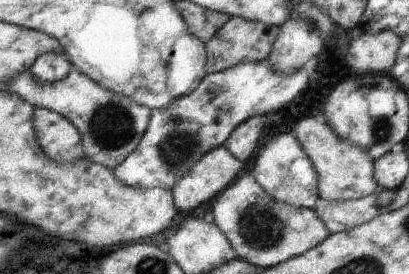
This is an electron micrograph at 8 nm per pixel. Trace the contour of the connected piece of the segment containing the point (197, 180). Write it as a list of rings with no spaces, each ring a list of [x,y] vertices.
[[[225,146],[214,148],[214,150],[210,150],[210,152],[204,154],[204,156],[190,168],[190,172],[188,172],[184,178],[180,178],[180,180],[172,186],[172,200],[174,200],[177,210],[182,214],[188,212],[188,210],[192,210],[192,208],[196,208],[196,206],[200,208],[204,202],[209,206],[218,194],[224,192],[224,190],[230,186],[230,183],[233,183],[234,179],[245,170],[246,164],[234,158],[232,153]]]

